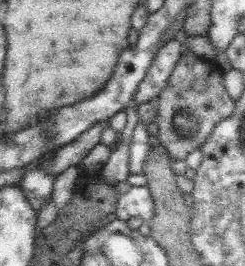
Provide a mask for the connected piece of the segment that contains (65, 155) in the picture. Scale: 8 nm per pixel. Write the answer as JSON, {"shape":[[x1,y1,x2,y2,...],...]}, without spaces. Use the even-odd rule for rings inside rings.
{"shape":[[101,121,95,123,93,127,89,127,85,133,77,136,75,141,67,143,64,146,58,147,53,154,53,158,49,162,45,162,43,169,51,175,59,175,65,169,76,166,81,159,87,156,87,153,99,143,103,129,109,127,109,121]]}

